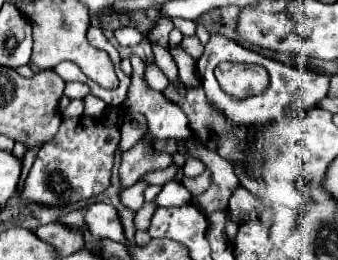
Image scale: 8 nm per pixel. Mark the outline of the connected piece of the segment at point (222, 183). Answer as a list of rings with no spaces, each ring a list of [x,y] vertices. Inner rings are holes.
[[[186,139],[184,145],[188,147],[188,151],[196,159],[206,163],[206,167],[212,173],[212,187],[206,193],[194,197],[192,205],[198,207],[200,211],[204,211],[206,215],[210,215],[210,213],[214,213],[218,209],[228,207],[228,199],[230,199],[232,191],[238,185],[238,179],[236,179],[236,175],[232,171],[232,165],[226,159],[222,159],[216,151],[204,149],[202,145],[194,145],[192,139]]]

